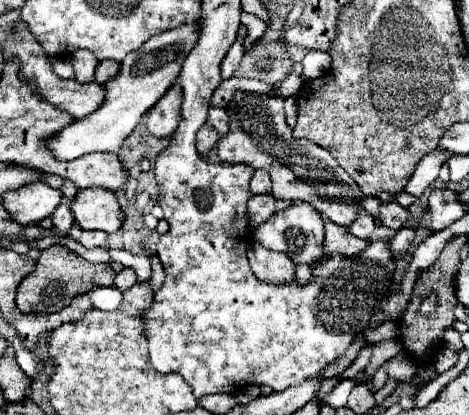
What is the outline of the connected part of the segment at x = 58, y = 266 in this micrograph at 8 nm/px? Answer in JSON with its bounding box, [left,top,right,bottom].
[16,244,116,314]

